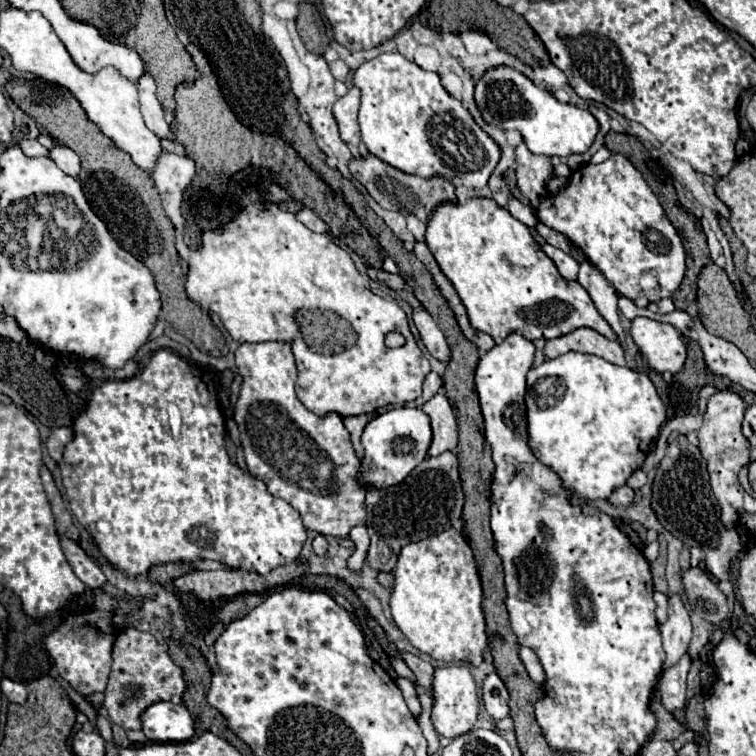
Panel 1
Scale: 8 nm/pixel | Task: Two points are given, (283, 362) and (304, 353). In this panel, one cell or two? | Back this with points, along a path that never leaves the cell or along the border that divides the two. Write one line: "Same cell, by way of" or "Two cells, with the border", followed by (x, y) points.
Two cells, with the border (239, 344), (269, 341), (280, 341), (290, 344), (298, 371), (295, 391), (299, 401), (307, 409), (321, 417), (328, 414), (337, 414), (344, 418)

